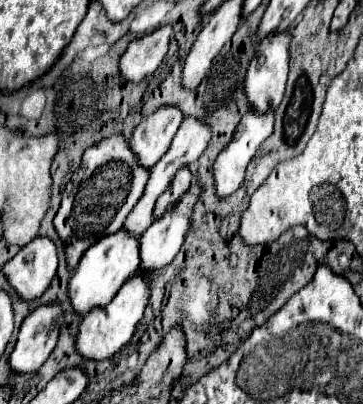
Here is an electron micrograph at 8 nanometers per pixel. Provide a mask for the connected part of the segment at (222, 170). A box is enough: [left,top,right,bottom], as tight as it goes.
[214,111,274,199]

